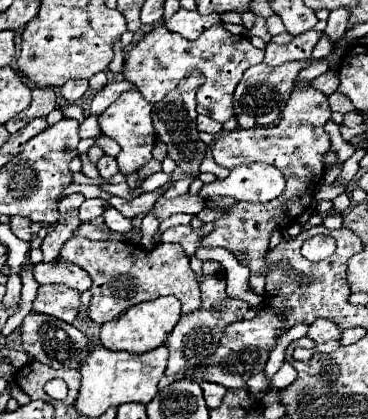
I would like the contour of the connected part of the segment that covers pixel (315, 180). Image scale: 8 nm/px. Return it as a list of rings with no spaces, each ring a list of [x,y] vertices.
[[[294,88],[284,112],[282,120],[276,126],[256,126],[252,130],[232,130],[232,132],[222,132],[220,138],[212,146],[212,156],[218,166],[222,168],[236,168],[240,164],[250,164],[250,162],[264,162],[276,166],[284,176],[286,176],[286,190],[276,198],[270,200],[268,204],[248,204],[239,201],[226,208],[226,212],[214,220],[214,230],[208,236],[200,238],[202,248],[216,248],[222,246],[230,250],[232,254],[240,256],[240,262],[250,268],[252,274],[262,274],[266,276],[268,272],[280,268],[284,270],[286,276],[292,276],[292,268],[288,262],[276,262],[268,264],[266,252],[268,252],[268,238],[276,230],[284,230],[290,224],[298,222],[300,214],[306,212],[314,200],[314,194],[324,178],[326,166],[324,166],[324,156],[330,150],[330,136],[324,130],[324,124],[330,120],[332,110],[328,106],[326,96],[312,88]]]

